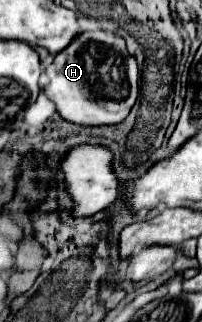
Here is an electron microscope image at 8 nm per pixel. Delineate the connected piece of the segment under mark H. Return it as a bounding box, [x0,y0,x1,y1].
[43,31,139,127]

